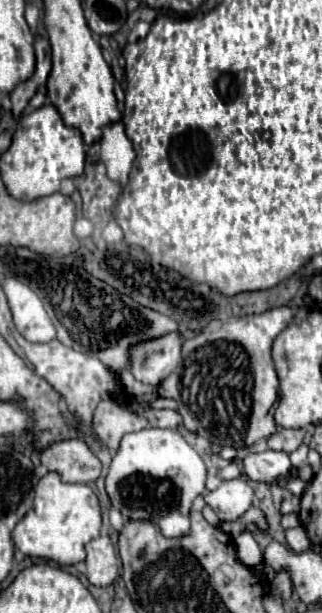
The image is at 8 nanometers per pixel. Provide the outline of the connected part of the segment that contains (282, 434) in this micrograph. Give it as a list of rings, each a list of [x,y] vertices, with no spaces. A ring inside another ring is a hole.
[[[279,427],[277,433],[273,437],[269,437],[267,445],[269,445],[269,449],[279,449],[279,451],[291,453],[303,443],[303,439],[305,439],[303,429],[283,429],[283,427]]]

